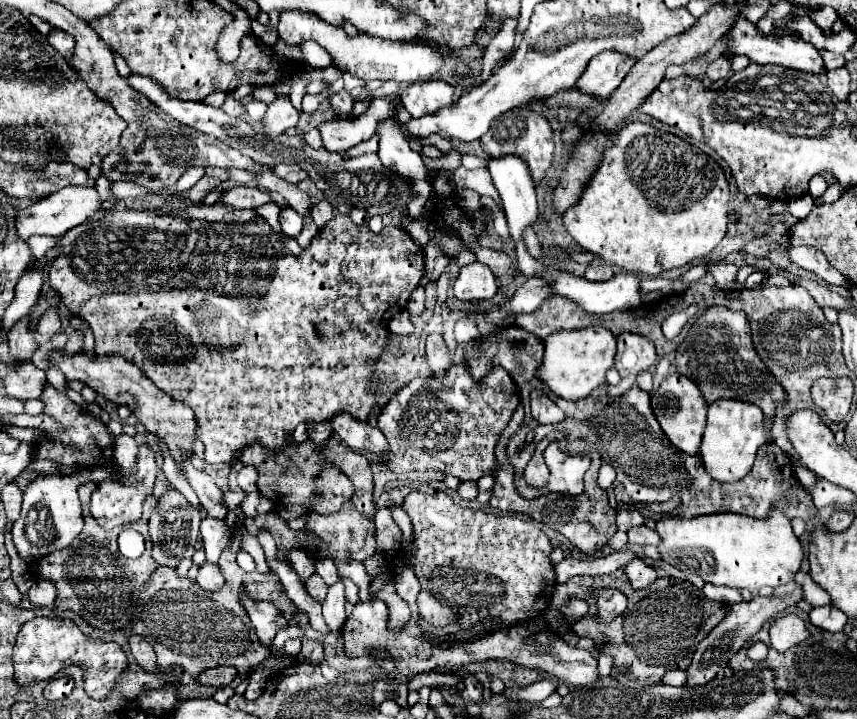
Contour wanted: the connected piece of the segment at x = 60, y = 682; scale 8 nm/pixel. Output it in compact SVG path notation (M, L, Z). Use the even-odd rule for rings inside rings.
M60 677L60 679L52 679L46 687L44 687L44 697L50 701L62 701L70 695L74 687L74 681L70 677Z

